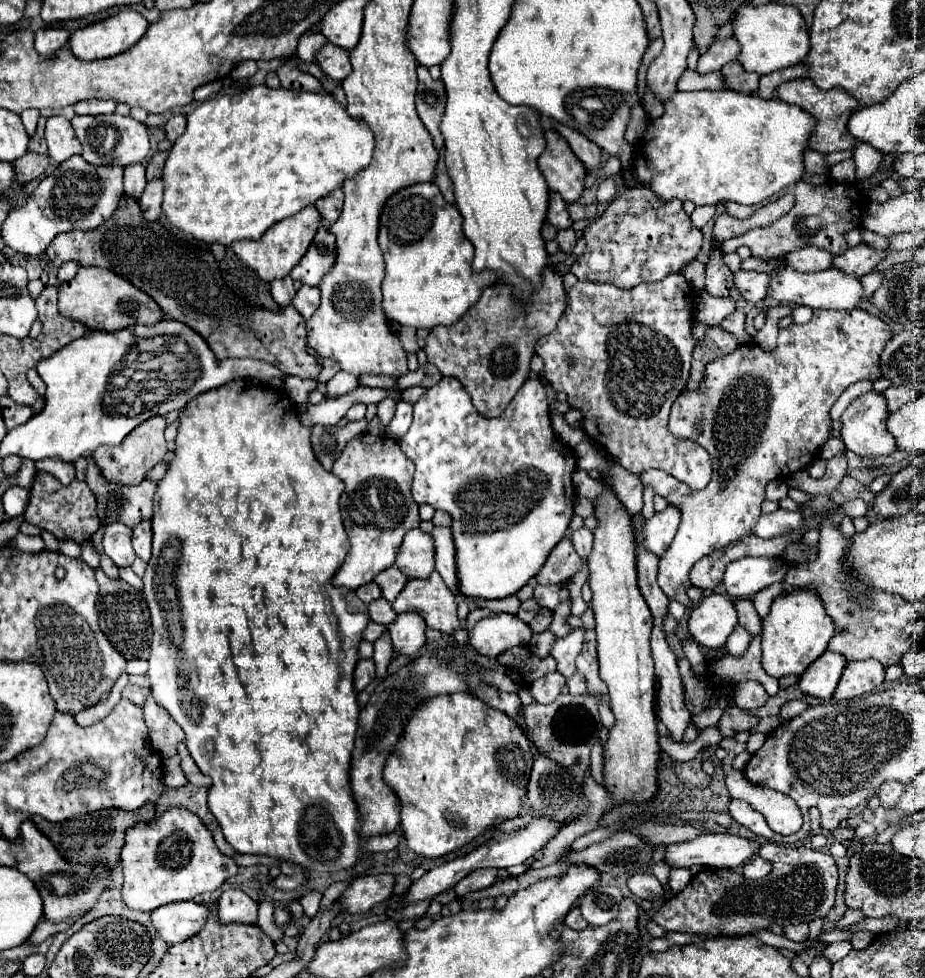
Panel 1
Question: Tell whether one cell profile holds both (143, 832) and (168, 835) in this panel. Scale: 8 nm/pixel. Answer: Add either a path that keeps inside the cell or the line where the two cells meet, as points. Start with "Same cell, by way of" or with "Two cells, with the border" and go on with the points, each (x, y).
Same cell, by way of (156, 836)

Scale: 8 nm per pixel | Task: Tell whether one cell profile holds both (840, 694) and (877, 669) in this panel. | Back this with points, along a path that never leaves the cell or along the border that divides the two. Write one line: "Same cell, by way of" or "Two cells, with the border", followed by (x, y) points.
Same cell, by way of (847, 686), (854, 675)

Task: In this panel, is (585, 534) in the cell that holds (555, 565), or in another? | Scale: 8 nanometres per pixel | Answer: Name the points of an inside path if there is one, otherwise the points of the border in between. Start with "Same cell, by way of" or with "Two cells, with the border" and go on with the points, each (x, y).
Two cells, with the border (570, 536), (575, 551), (577, 551), (577, 553), (585, 561)

